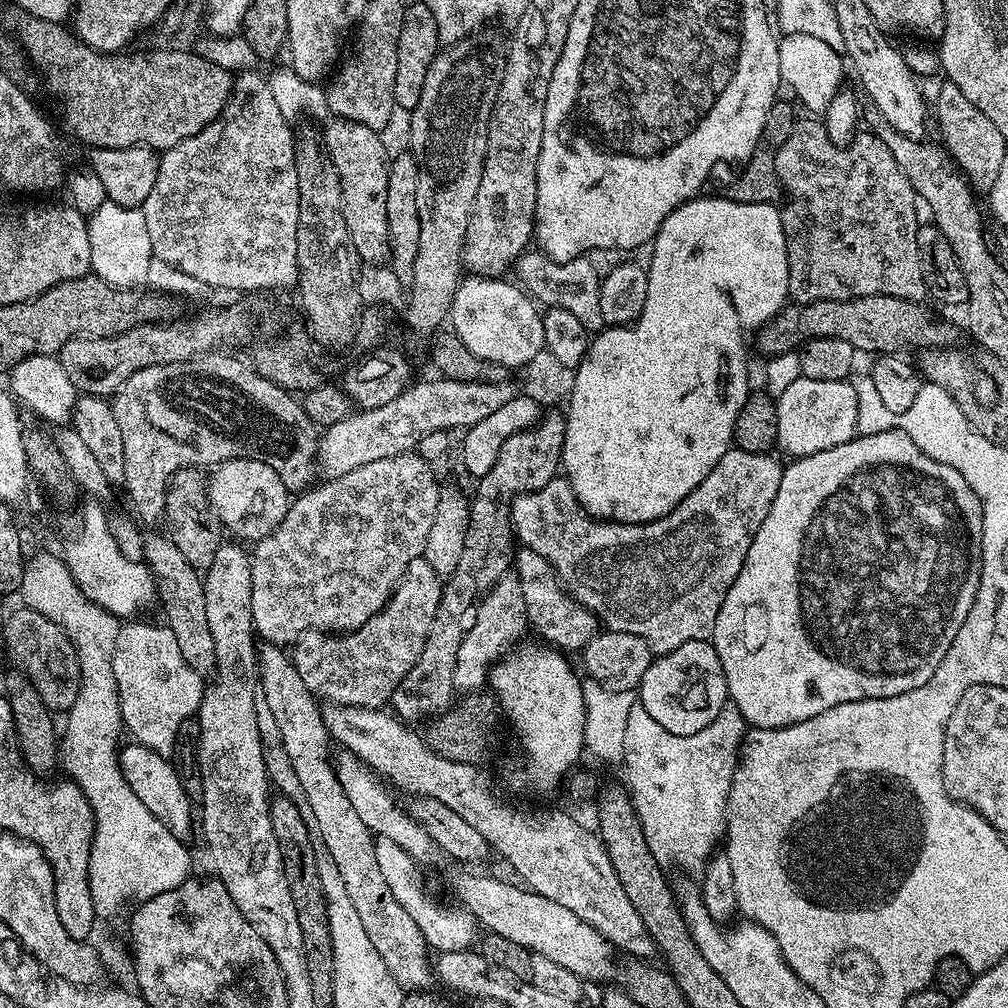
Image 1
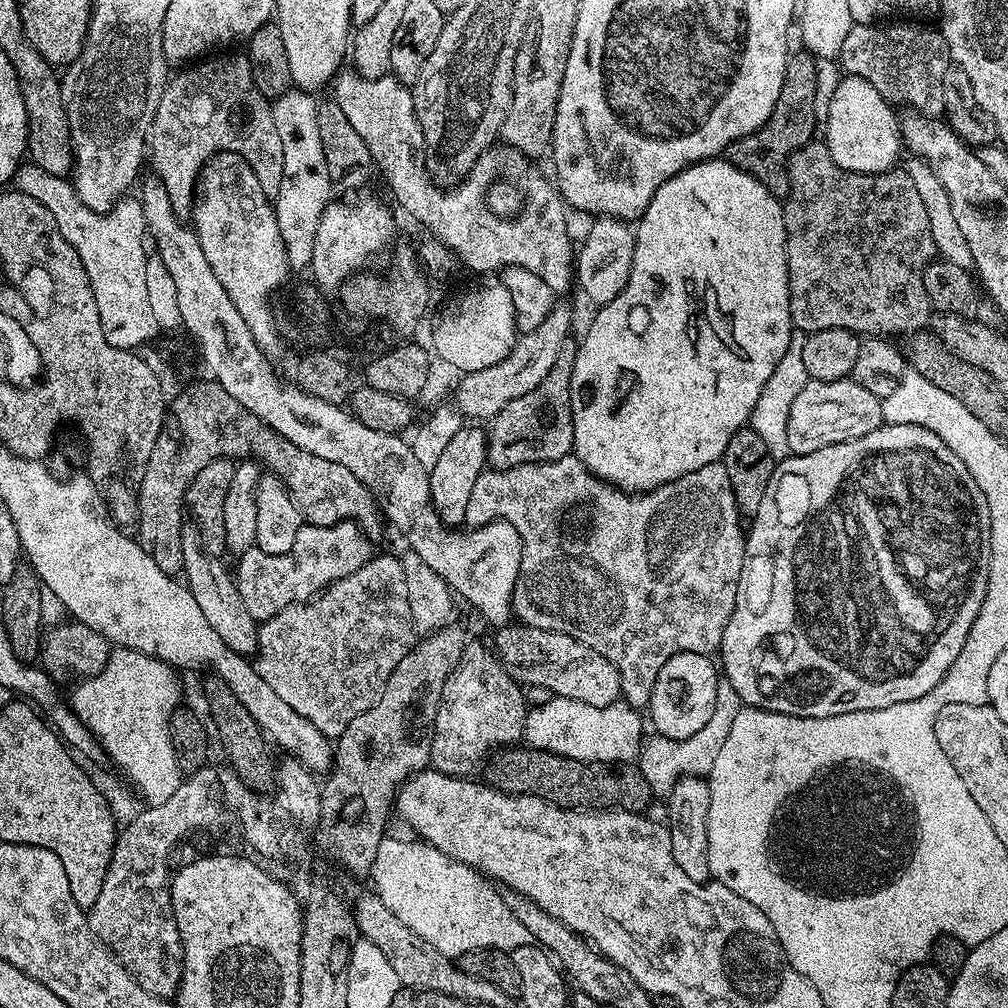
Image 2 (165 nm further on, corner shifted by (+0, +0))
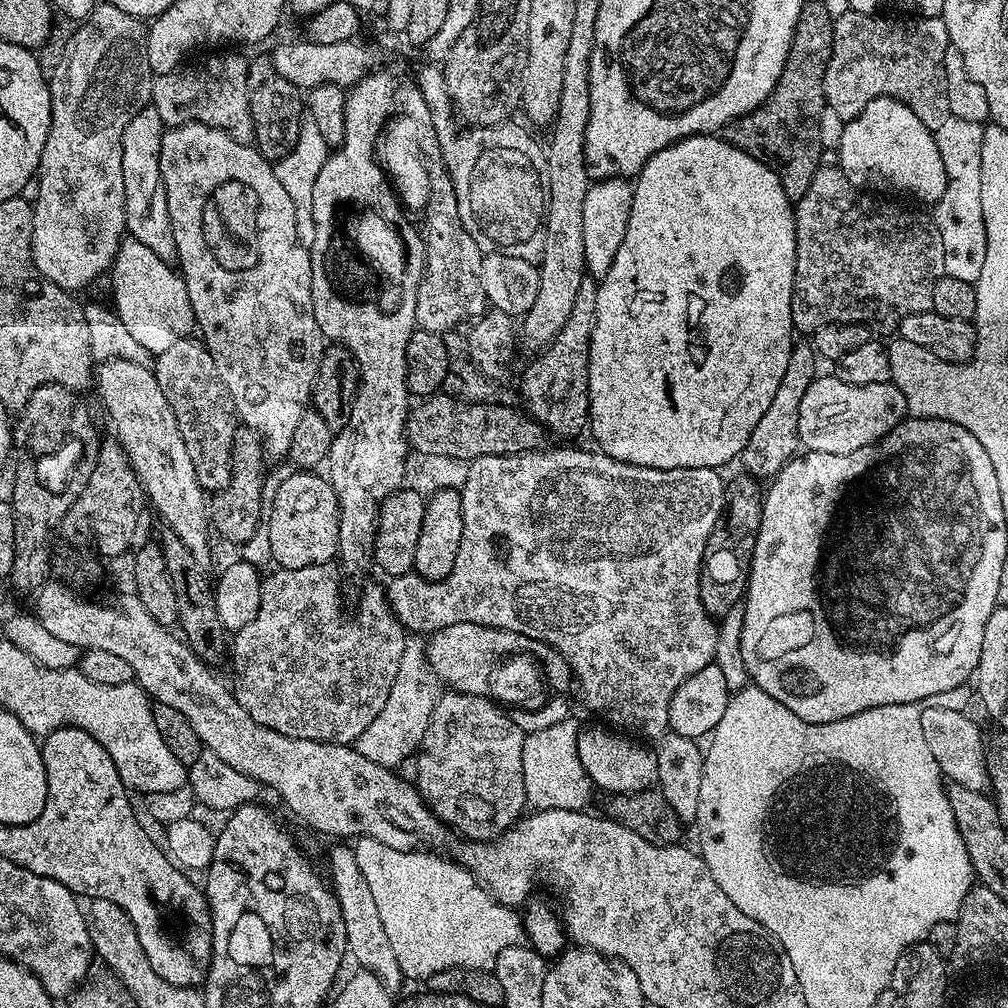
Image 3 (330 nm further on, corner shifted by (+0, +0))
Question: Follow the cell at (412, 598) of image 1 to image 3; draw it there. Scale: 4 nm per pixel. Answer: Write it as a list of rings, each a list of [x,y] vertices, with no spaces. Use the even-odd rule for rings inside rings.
[[[331,563],[302,566],[301,568],[280,568],[273,576],[265,575],[260,586],[260,605],[258,614],[254,614],[254,622],[246,622],[242,630],[234,633],[230,644],[230,660],[232,656],[232,672],[236,675],[234,691],[242,710],[254,718],[262,726],[274,730],[278,734],[286,734],[290,738],[306,738],[327,744],[351,745],[378,718],[378,710],[386,706],[386,698],[390,698],[390,686],[394,686],[394,677],[398,675],[398,662],[402,662],[402,650],[406,639],[406,629],[400,619],[392,613],[388,605],[385,589],[376,584],[368,584],[360,596],[360,605],[353,616],[344,617],[344,608],[340,605],[340,580],[332,569]]]

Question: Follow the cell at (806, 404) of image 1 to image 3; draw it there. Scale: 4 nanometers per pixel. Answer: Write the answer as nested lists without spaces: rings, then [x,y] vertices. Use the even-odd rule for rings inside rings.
[[[820,374],[810,382],[809,389],[802,397],[801,405],[798,408],[796,430],[799,443],[807,451],[818,454],[850,454],[850,450],[870,446],[875,440],[883,438],[887,432],[897,428],[905,419],[907,412],[906,398],[902,394],[902,390],[898,390],[896,385],[891,382],[874,386],[850,386],[846,382],[842,382],[835,374],[829,374],[829,376]]]

